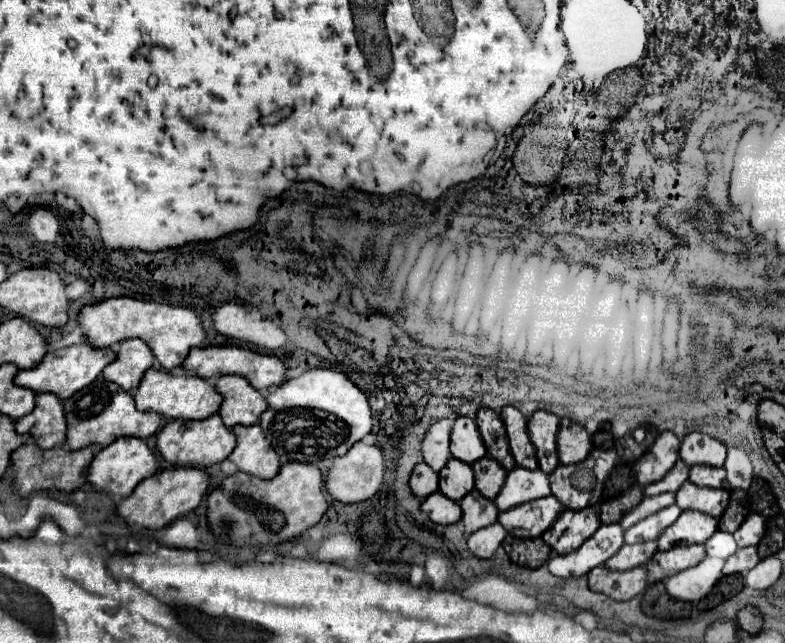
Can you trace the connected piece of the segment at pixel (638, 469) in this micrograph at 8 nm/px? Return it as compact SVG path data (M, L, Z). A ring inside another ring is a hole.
M662 431L654 445L634 463L634 473L642 487L658 481L672 469L678 459L678 445L680 441L672 431Z

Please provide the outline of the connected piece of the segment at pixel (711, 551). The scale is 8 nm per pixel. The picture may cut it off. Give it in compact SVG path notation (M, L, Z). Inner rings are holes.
M716 531L706 543L704 543L706 555L714 555L714 557L722 557L728 559L730 555L736 553L738 545L732 537L732 533L724 533L724 531Z

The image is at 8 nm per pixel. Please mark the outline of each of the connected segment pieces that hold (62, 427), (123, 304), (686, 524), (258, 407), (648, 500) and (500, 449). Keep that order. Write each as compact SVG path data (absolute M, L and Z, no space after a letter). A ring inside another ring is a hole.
M52 393L36 395L36 407L30 415L16 421L16 431L30 433L40 449L52 449L66 441L66 423L60 401Z
M112 297L96 305L86 305L78 313L78 325L92 347L114 347L124 339L142 339L164 369L180 367L192 347L204 345L204 329L200 317L186 307L170 307L158 303L136 301L132 297Z
M682 511L682 515L662 531L656 545L658 551L668 551L672 545L704 543L718 529L718 519L700 511Z
M238 375L218 377L214 389L222 395L222 405L218 409L222 423L226 427L234 425L254 425L266 411L266 399L254 389L248 387L246 379Z
M660 493L660 495L654 495L654 497L644 497L632 511L624 513L624 517L620 519L620 527L622 529L628 529L632 527L634 523L642 521L644 517L668 507L674 503L674 493Z
M482 407L476 415L476 425L480 429L480 435L486 445L488 455L492 459L496 459L506 471L512 471L516 467L516 463L512 459L512 453L508 451L508 437L506 437L500 415L488 407Z

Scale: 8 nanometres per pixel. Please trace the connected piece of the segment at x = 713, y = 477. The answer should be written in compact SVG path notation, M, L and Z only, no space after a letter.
M694 465L690 467L688 481L700 487L726 487L726 471L722 467L708 467L708 465Z

